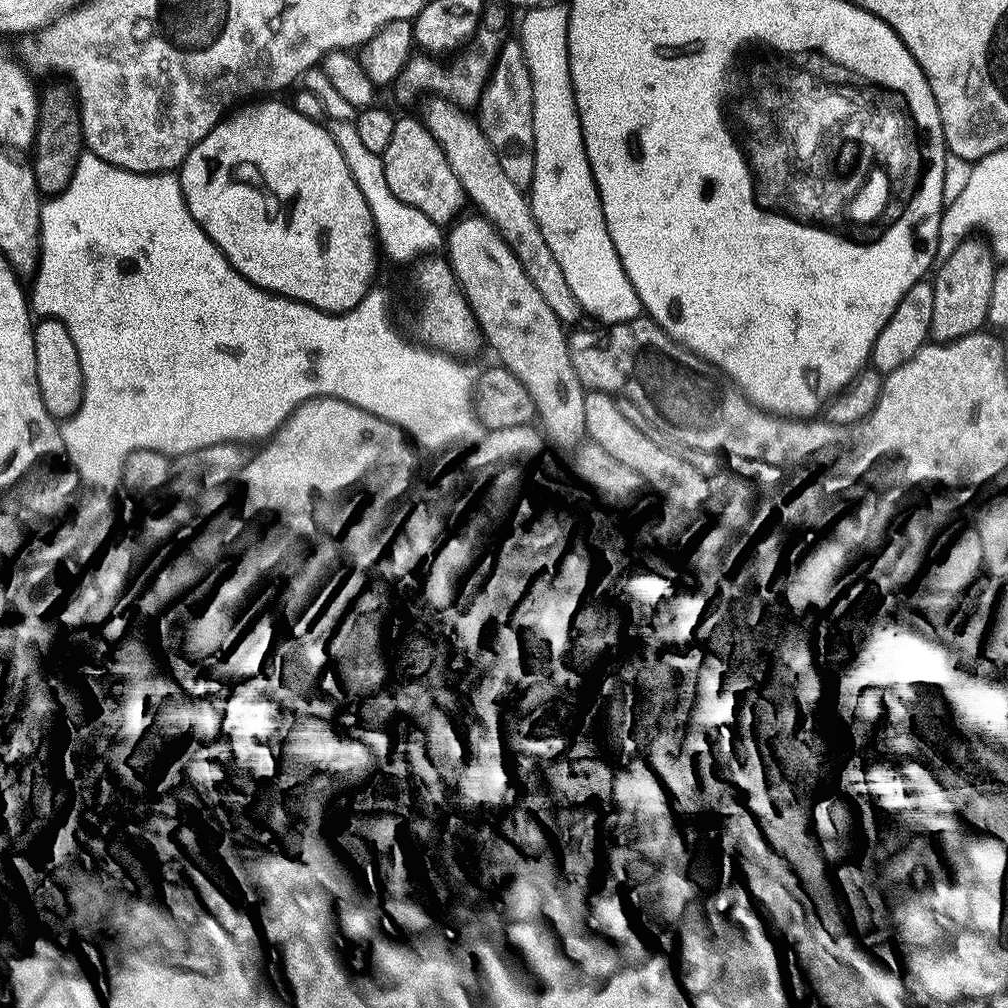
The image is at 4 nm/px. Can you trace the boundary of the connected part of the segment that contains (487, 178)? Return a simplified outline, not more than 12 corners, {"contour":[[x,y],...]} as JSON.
{"contour":[[434,98],[425,126],[479,215],[565,326],[582,306],[479,121]]}

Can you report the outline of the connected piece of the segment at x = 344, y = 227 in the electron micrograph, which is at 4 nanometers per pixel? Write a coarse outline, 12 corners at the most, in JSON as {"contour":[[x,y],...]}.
{"contour":[[225,119],[178,179],[255,288],[373,291],[376,223],[323,123]]}

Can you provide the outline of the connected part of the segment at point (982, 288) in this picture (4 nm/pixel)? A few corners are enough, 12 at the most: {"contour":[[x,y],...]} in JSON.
{"contour":[[969,238],[940,267],[931,332],[948,343],[987,325],[998,266]]}

